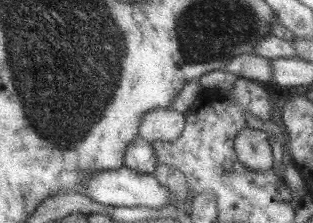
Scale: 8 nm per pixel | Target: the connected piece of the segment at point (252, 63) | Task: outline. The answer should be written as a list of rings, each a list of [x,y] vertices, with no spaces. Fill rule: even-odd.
[[[254,54],[232,56],[220,70],[258,83],[271,81],[269,60]]]

